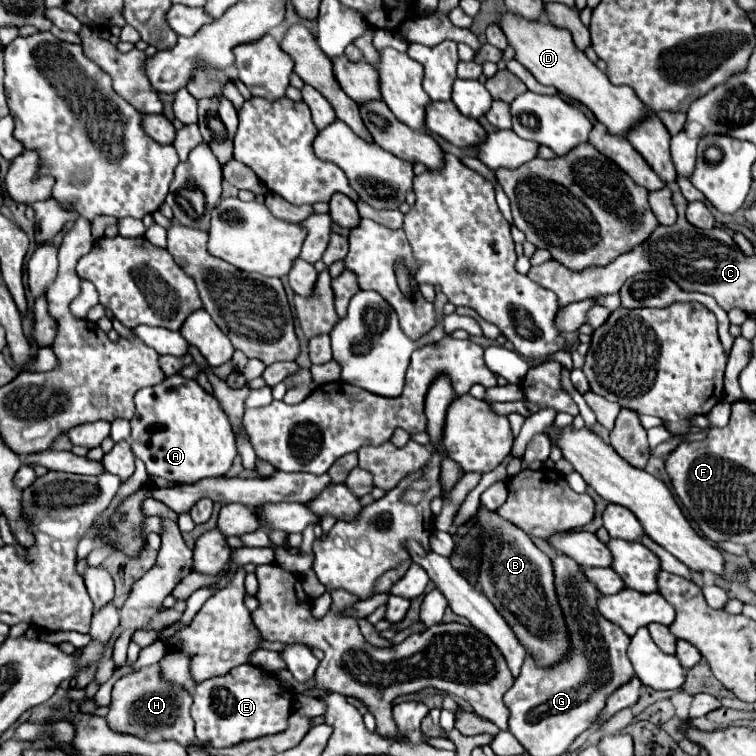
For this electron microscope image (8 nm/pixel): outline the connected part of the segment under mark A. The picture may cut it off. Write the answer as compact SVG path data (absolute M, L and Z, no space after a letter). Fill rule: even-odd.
M181 374L137 392L135 416L131 420L131 450L139 460L143 460L149 478L165 478L175 484L195 484L203 478L221 478L229 472L237 456L235 434L215 396L207 394L195 380Z

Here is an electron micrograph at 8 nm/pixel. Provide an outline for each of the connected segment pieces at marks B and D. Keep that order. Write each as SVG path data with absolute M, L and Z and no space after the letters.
M479 508L477 526L483 532L483 560L477 584L483 594L495 604L499 614L511 624L527 652L541 664L551 666L559 662L569 648L569 634L553 588L553 568L527 534L515 524L503 520L495 512Z
M513 12L501 14L497 24L507 36L507 42L515 48L515 60L519 60L541 84L555 86L561 94L583 102L611 134L625 136L625 132L645 116L647 106L641 104L635 92L629 86L611 84L609 78L603 76L603 72L583 52L579 52L579 48L575 48L571 32L565 28L555 28L551 22L527 20Z

